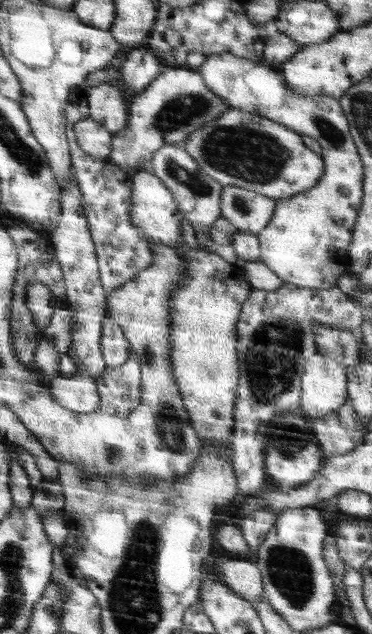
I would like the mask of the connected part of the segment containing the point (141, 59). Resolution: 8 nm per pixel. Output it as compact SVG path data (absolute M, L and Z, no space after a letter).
M135 49L133 53L126 53L123 66L123 80L136 93L147 91L164 70L161 59L147 49Z

